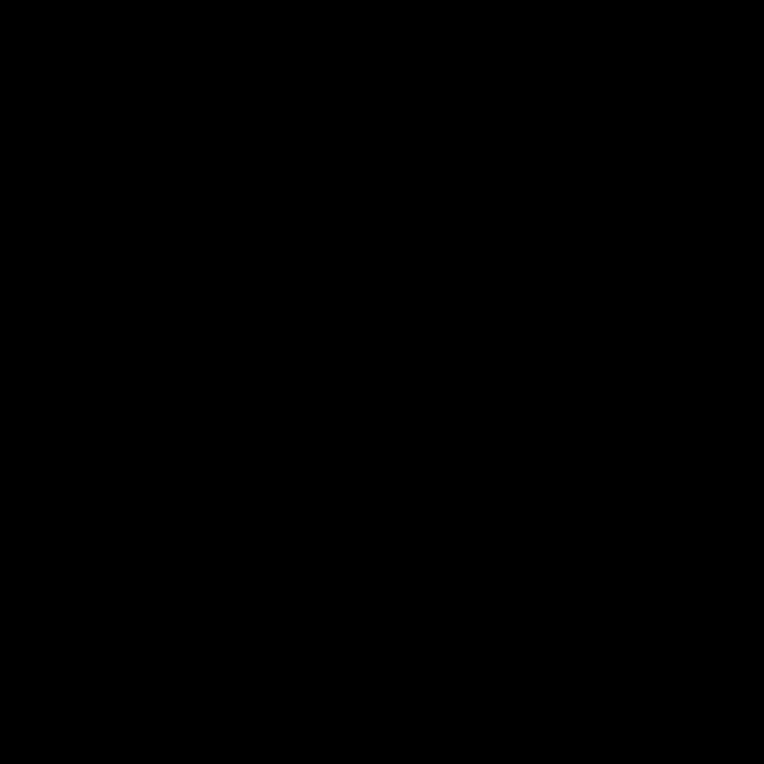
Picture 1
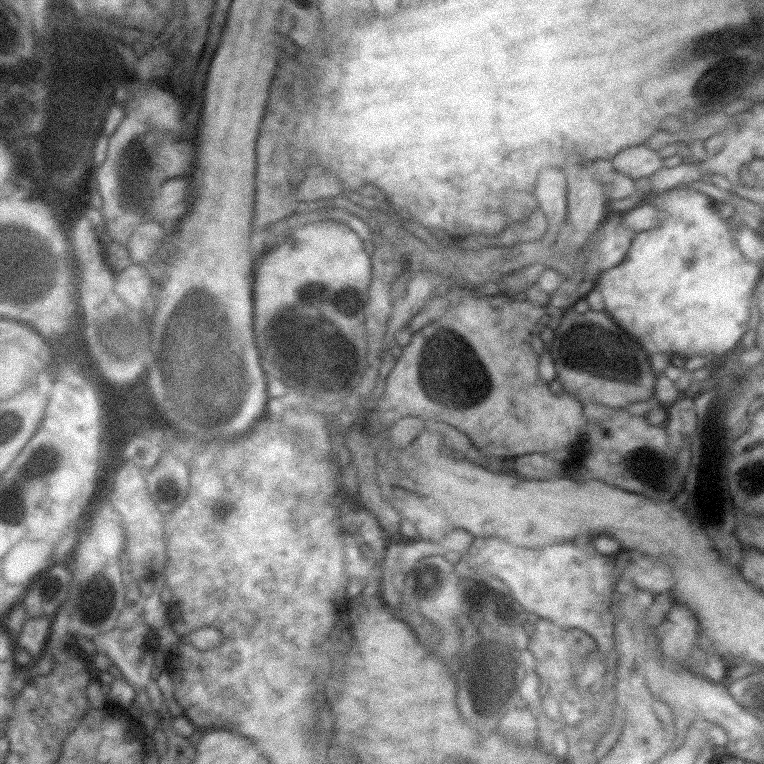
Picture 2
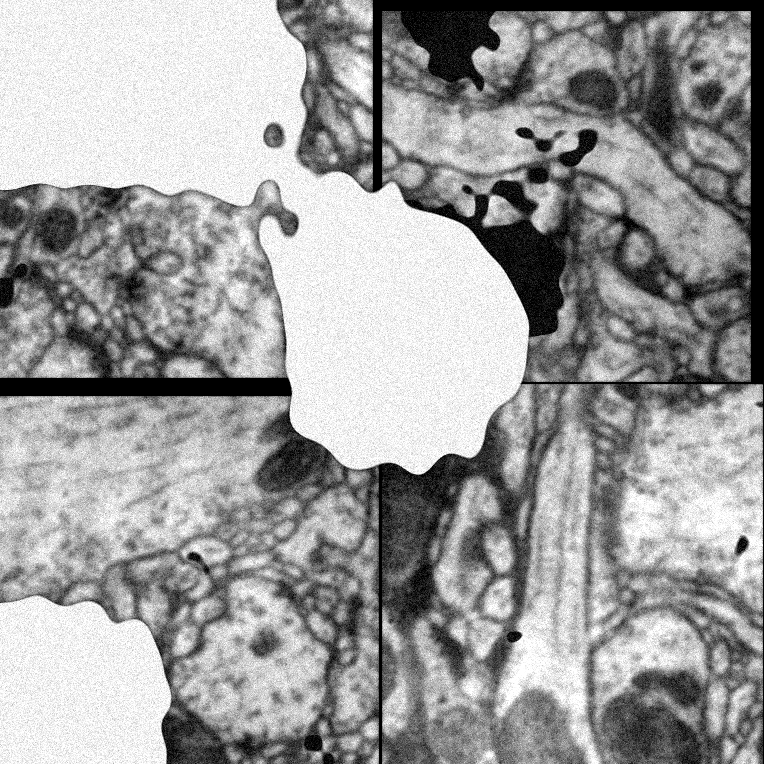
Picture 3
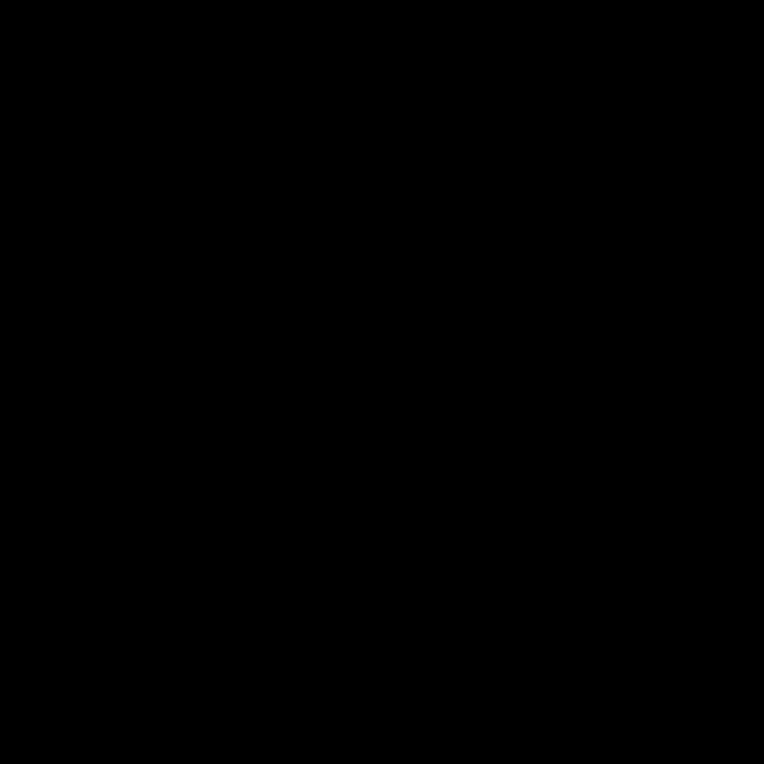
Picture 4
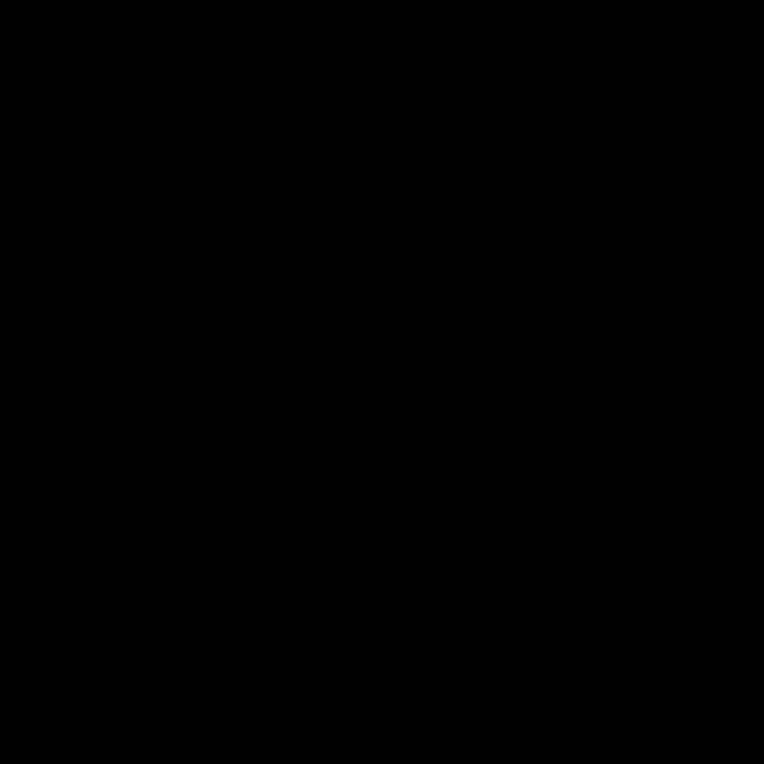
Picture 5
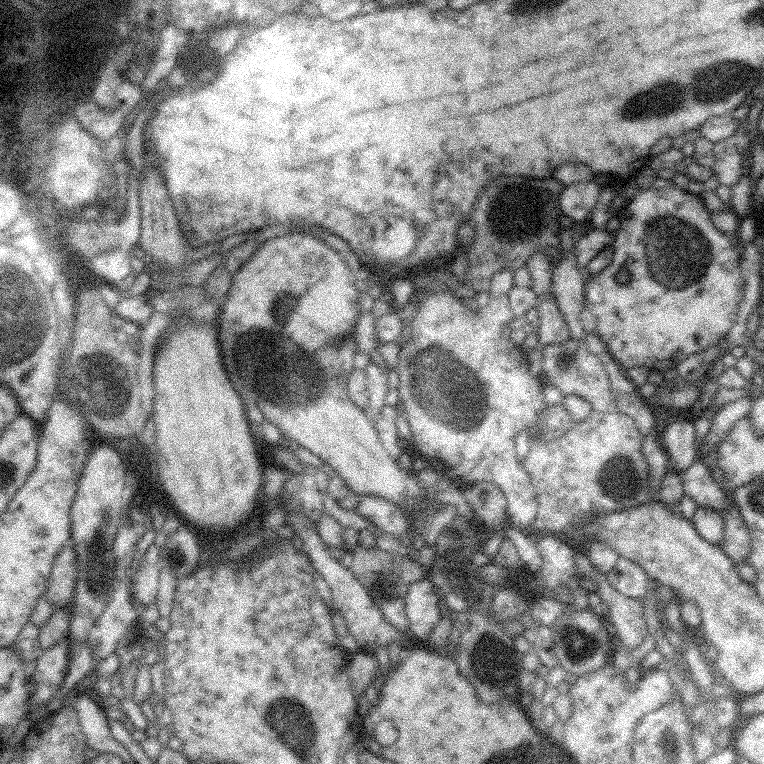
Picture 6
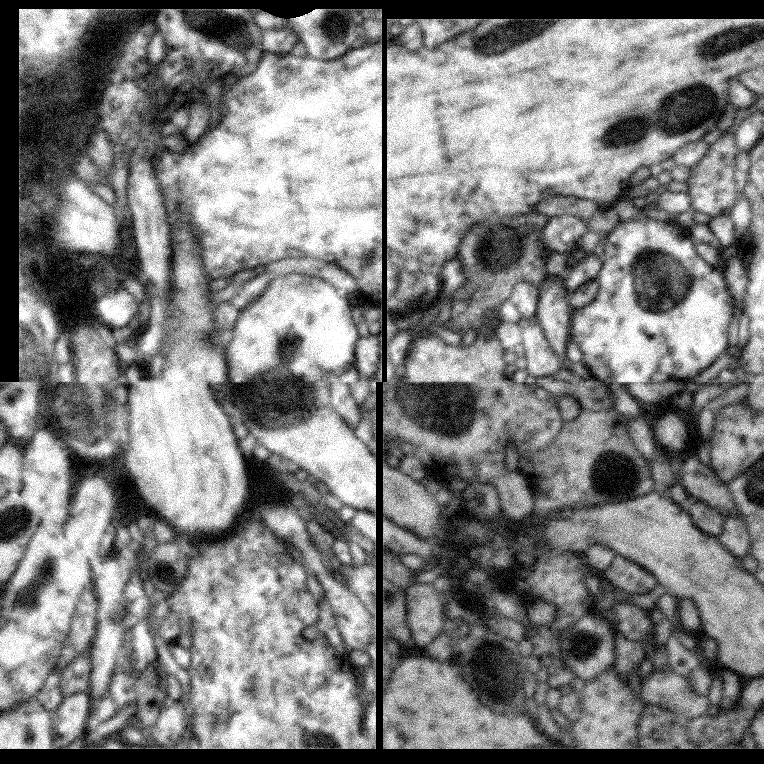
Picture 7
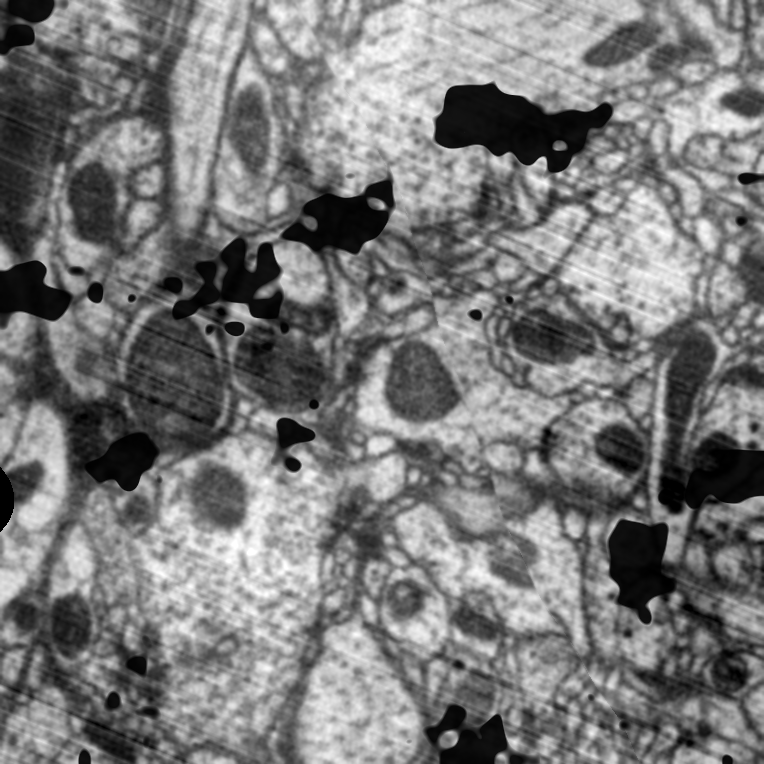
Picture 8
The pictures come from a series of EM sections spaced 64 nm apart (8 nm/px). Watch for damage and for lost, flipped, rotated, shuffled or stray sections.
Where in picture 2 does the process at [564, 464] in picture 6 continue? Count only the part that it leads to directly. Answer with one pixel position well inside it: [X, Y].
[625, 451]

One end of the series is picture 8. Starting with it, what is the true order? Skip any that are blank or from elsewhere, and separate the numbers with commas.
8, 2, 3, 7, 6

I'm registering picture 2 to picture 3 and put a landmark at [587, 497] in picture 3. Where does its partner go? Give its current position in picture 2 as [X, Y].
[255, 105]

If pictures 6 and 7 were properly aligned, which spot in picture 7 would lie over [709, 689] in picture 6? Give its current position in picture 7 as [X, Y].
[711, 679]

